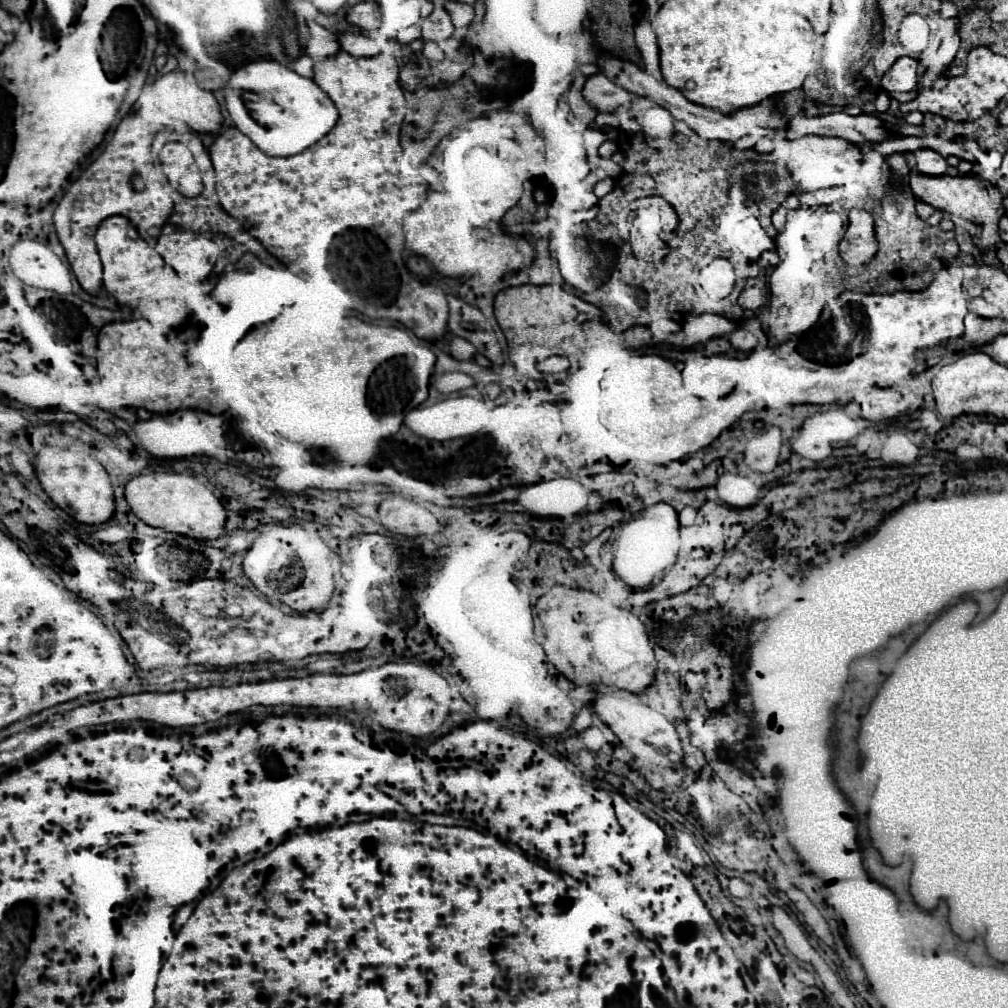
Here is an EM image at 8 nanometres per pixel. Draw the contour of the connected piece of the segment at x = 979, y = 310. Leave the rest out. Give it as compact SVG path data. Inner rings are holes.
M982 296L970 298L970 312L974 312L978 316L1002 316L1002 310L990 302L986 302Z

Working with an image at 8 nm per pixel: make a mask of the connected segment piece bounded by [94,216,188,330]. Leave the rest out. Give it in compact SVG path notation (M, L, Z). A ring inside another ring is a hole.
M108 216L96 228L94 242L104 268L104 286L120 304L136 306L152 326L160 330L174 328L188 312L182 280L144 238L132 240L128 236L128 224L122 216Z

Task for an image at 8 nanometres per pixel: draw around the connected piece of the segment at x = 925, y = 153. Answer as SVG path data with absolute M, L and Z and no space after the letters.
M918 150L918 152L914 152L914 160L916 160L916 170L926 176L944 176L946 174L946 168L948 168L946 158L934 150Z

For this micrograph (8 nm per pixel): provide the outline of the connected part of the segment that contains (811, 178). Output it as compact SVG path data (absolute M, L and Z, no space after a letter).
M804 136L792 142L786 142L782 138L776 140L776 150L770 154L770 162L776 160L776 164L790 164L790 168L786 168L786 178L792 180L794 188L830 188L830 186L842 186L846 182L850 182L860 166L860 158L862 152L854 146L848 144L840 138L834 136Z

